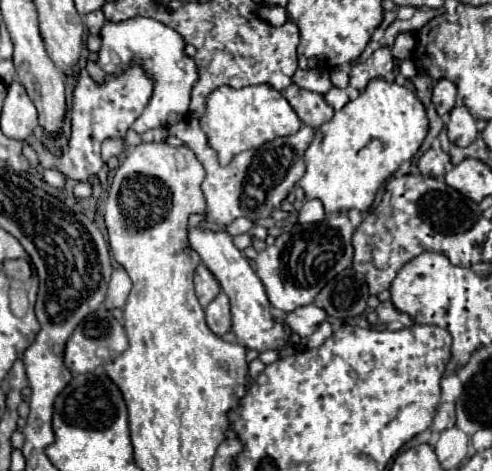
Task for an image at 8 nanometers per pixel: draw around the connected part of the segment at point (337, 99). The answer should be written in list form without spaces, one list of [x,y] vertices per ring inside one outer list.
[[[332,87],[326,95],[324,95],[324,99],[326,99],[326,103],[332,107],[332,109],[342,109],[346,103],[348,103],[348,95],[346,95],[346,91],[344,89],[338,89],[338,87]]]

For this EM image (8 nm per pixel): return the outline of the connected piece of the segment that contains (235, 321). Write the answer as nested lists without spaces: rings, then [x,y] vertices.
[[[194,213],[188,221],[188,241],[190,247],[200,255],[200,261],[212,271],[216,281],[220,283],[220,289],[230,299],[230,313],[232,313],[232,331],[238,337],[238,343],[246,349],[266,351],[266,349],[284,349],[288,341],[288,333],[284,331],[282,323],[274,321],[272,305],[266,297],[264,285],[250,267],[248,259],[242,255],[240,249],[234,247],[232,237],[226,231],[212,231],[202,227],[202,221],[206,217],[200,213]]]

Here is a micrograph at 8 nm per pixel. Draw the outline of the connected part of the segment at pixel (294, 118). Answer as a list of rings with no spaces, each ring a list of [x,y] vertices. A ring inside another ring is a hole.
[[[254,85],[254,87],[220,87],[216,89],[206,103],[206,113],[200,119],[202,131],[208,135],[210,147],[218,153],[220,165],[228,165],[234,155],[246,149],[258,149],[260,145],[274,141],[276,137],[286,137],[296,133],[302,127],[302,121],[282,97],[280,91],[272,85]]]

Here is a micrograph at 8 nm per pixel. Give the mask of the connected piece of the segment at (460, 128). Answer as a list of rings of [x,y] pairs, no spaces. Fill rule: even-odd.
[[[456,105],[450,111],[450,123],[446,125],[448,139],[458,147],[466,147],[476,139],[476,119],[464,105]]]

